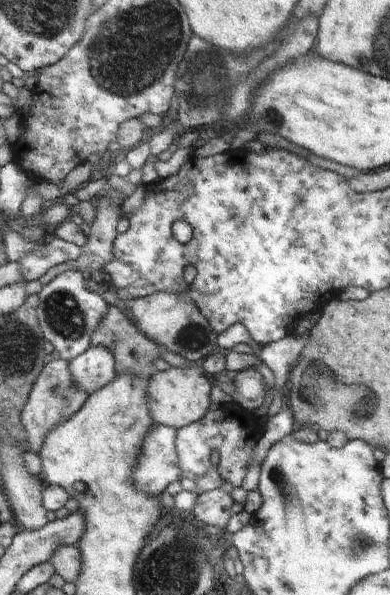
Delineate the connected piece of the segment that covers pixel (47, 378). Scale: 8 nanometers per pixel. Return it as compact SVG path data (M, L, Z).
M67 359L52 360L43 368L42 375L35 381L34 390L30 393L30 399L23 409L22 422L27 431L30 451L38 453L44 445L44 439L50 435L63 421L74 416L84 404L89 395L75 384L70 370L70 362Z

